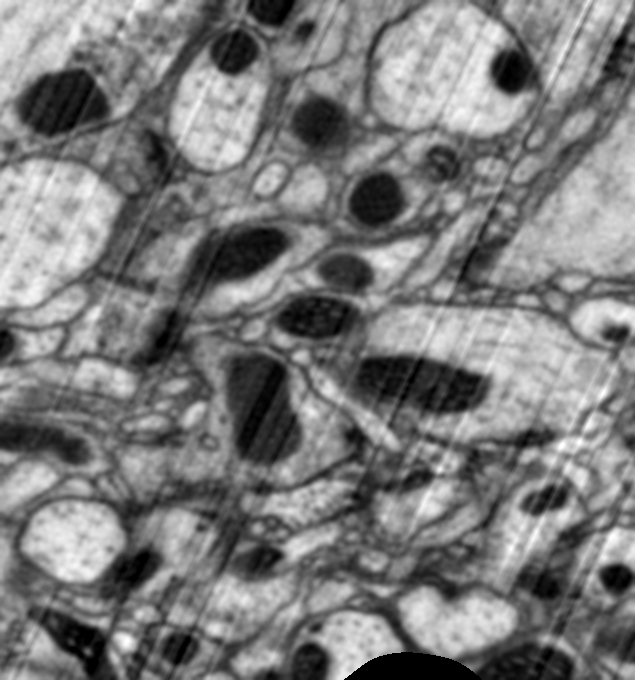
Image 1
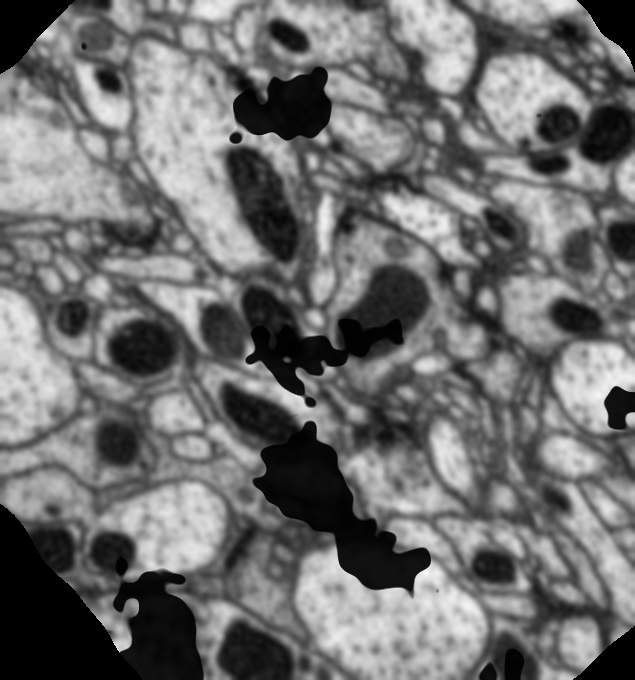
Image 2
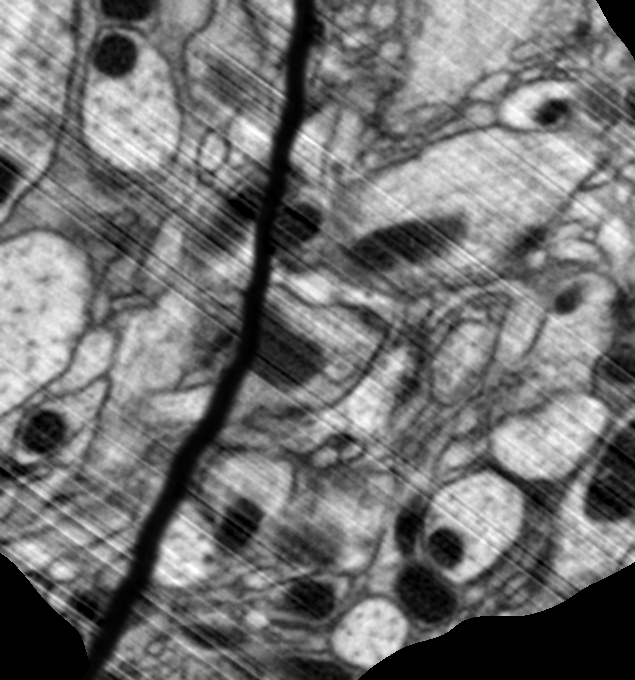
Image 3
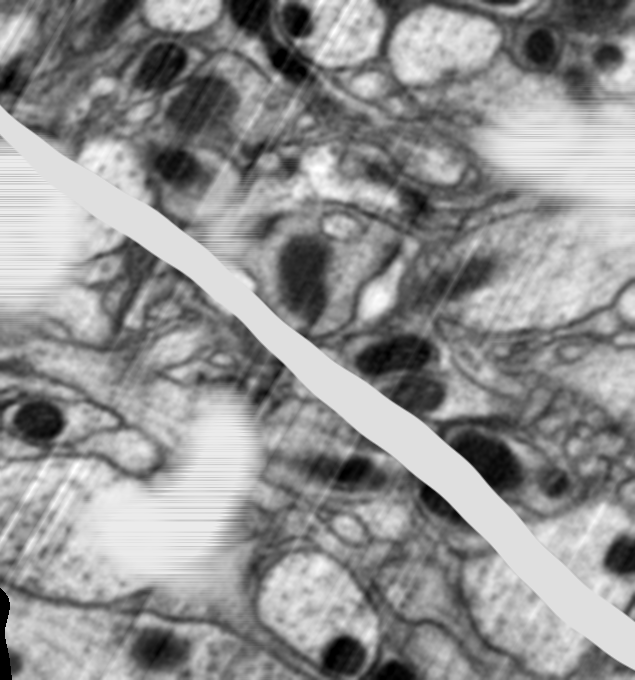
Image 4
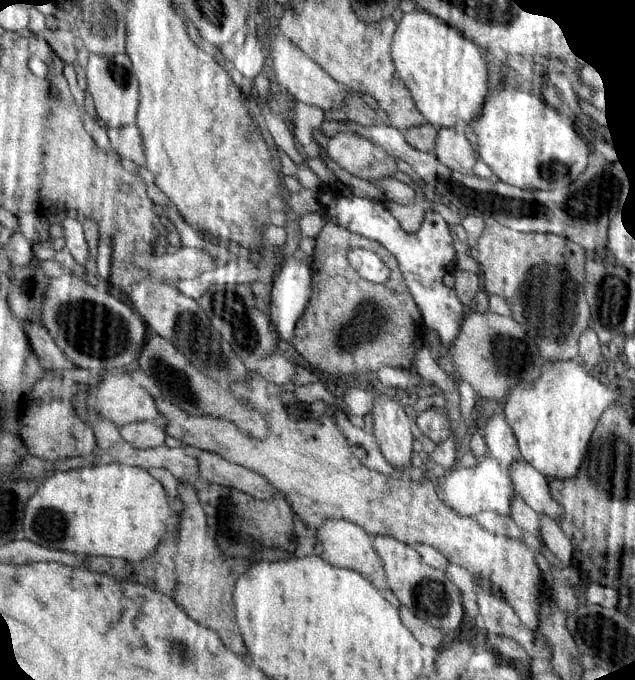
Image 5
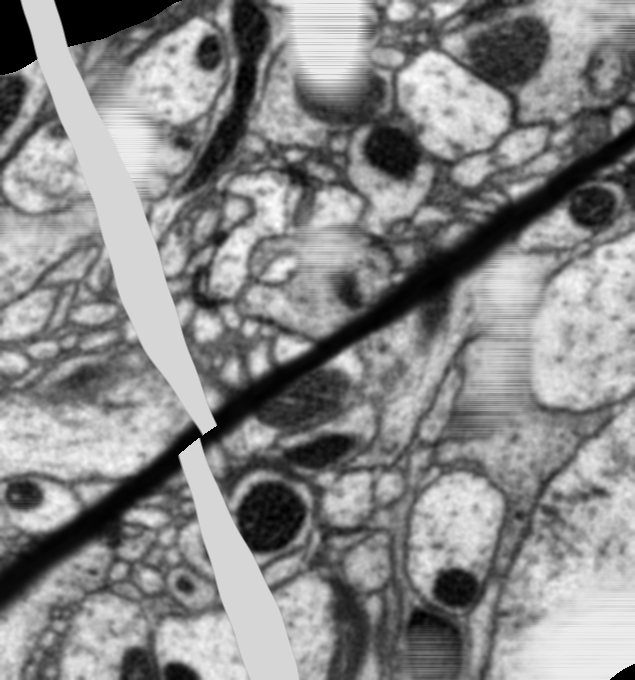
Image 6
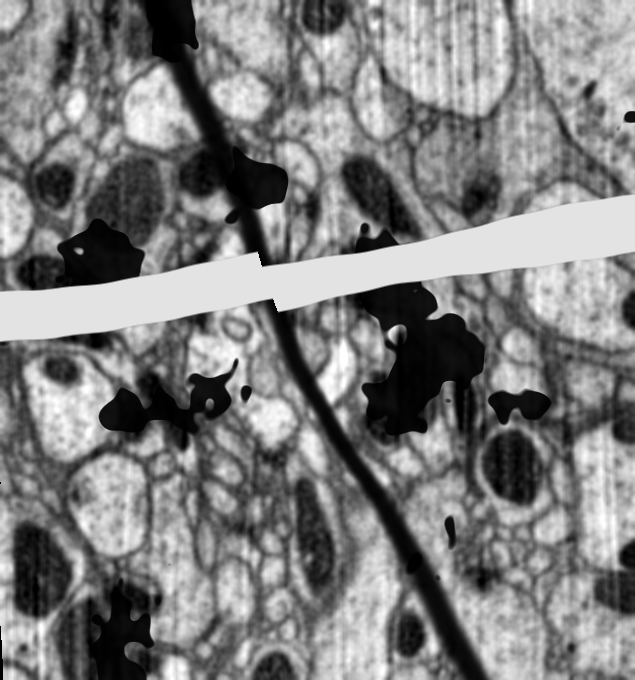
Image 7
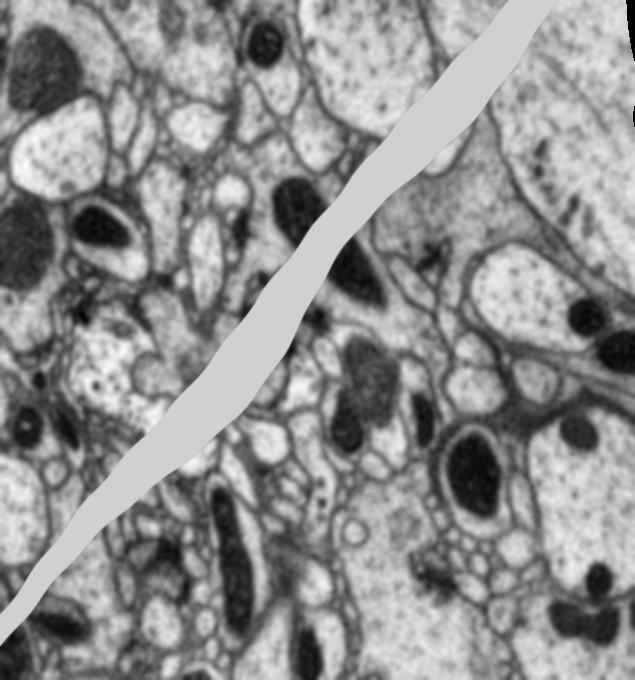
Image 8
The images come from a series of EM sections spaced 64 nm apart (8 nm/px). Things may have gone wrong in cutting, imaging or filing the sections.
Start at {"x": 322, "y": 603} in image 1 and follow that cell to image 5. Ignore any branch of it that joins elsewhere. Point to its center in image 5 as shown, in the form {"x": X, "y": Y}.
{"x": 452, "y": 147}

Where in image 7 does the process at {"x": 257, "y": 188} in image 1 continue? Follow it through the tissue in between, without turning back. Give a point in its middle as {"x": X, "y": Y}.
{"x": 519, "y": 344}

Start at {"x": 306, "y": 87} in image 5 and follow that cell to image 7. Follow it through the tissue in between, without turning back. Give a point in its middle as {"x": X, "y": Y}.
{"x": 235, "y": 592}

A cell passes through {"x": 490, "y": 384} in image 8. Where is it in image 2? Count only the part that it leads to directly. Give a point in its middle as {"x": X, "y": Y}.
{"x": 174, "y": 412}

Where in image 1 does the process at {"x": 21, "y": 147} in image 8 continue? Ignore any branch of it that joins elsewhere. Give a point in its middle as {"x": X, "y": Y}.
{"x": 74, "y": 542}

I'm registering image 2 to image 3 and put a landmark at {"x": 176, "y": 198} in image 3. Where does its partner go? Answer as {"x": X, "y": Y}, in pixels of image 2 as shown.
{"x": 242, "y": 476}

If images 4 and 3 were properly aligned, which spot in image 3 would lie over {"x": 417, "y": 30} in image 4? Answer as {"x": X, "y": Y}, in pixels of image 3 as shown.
{"x": 538, "y": 461}

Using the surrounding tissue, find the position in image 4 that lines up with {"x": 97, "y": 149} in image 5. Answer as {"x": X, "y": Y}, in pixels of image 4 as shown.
{"x": 613, "y": 351}

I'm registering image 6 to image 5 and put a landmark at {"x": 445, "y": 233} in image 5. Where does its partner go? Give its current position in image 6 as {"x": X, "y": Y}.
{"x": 259, "y": 174}

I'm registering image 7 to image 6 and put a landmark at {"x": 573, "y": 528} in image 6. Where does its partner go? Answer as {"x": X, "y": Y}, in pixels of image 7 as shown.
{"x": 613, "y": 128}

